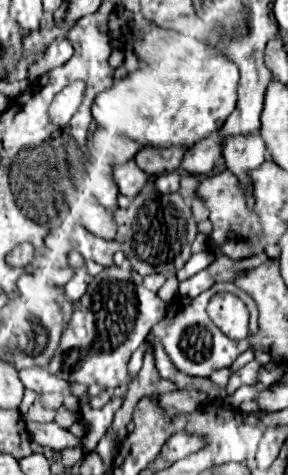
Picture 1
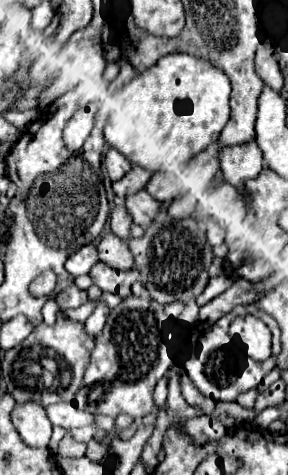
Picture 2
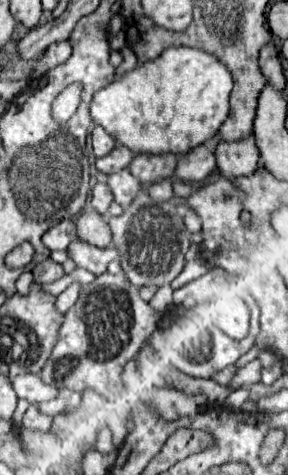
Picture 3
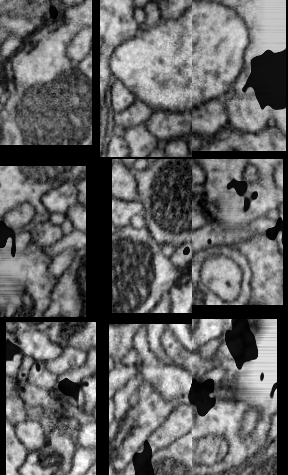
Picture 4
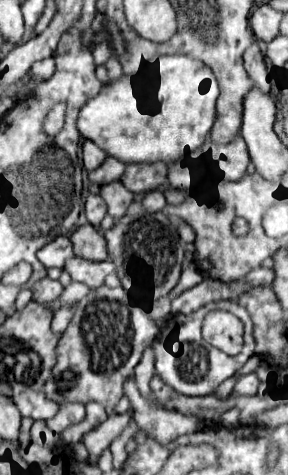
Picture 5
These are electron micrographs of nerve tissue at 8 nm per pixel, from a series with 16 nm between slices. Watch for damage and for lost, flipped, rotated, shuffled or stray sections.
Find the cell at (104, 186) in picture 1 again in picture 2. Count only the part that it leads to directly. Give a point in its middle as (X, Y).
(121, 222)

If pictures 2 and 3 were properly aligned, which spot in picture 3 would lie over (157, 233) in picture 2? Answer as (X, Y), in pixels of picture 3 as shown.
(136, 213)

